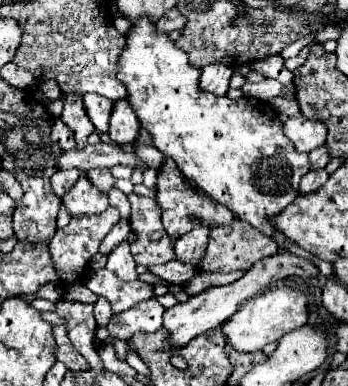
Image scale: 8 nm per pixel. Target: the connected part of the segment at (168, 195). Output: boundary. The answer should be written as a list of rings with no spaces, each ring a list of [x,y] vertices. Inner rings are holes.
[[[165,158],[163,166],[159,170],[159,182],[157,182],[157,196],[155,196],[155,200],[157,200],[157,204],[163,210],[163,226],[165,226],[165,232],[171,238],[179,238],[181,234],[189,232],[197,224],[197,220],[191,220],[191,218],[199,218],[199,222],[209,224],[209,226],[229,224],[235,218],[231,214],[231,210],[227,210],[225,206],[219,206],[219,202],[211,202],[211,198],[207,198],[201,192],[195,192],[193,188],[189,188],[183,182],[183,174],[179,172],[177,164],[171,158]]]

